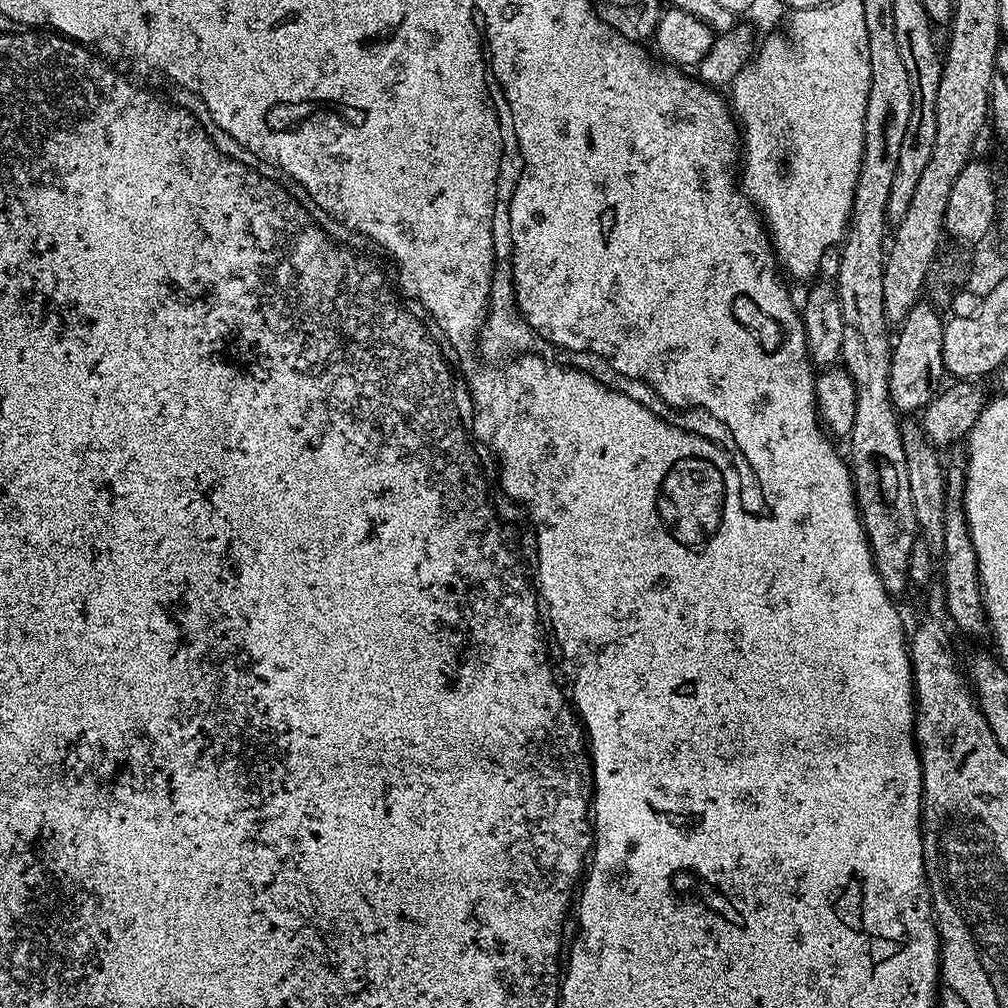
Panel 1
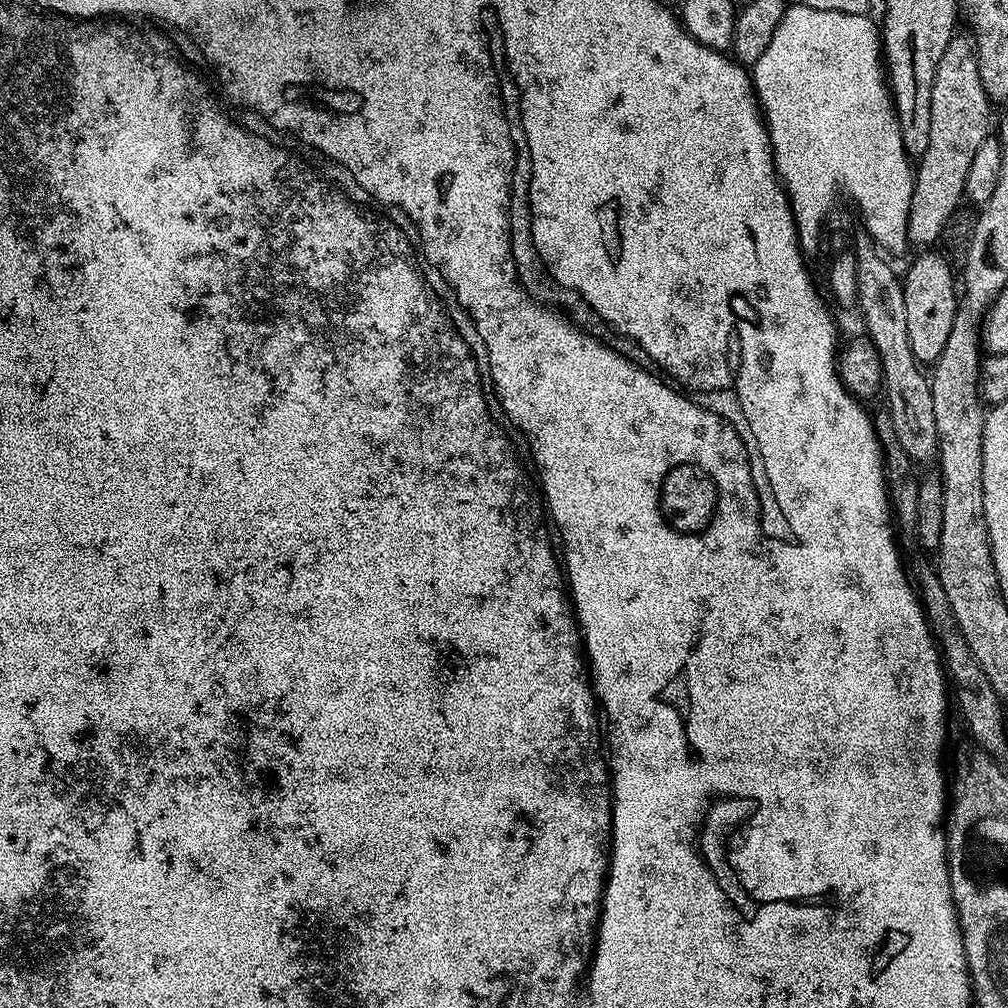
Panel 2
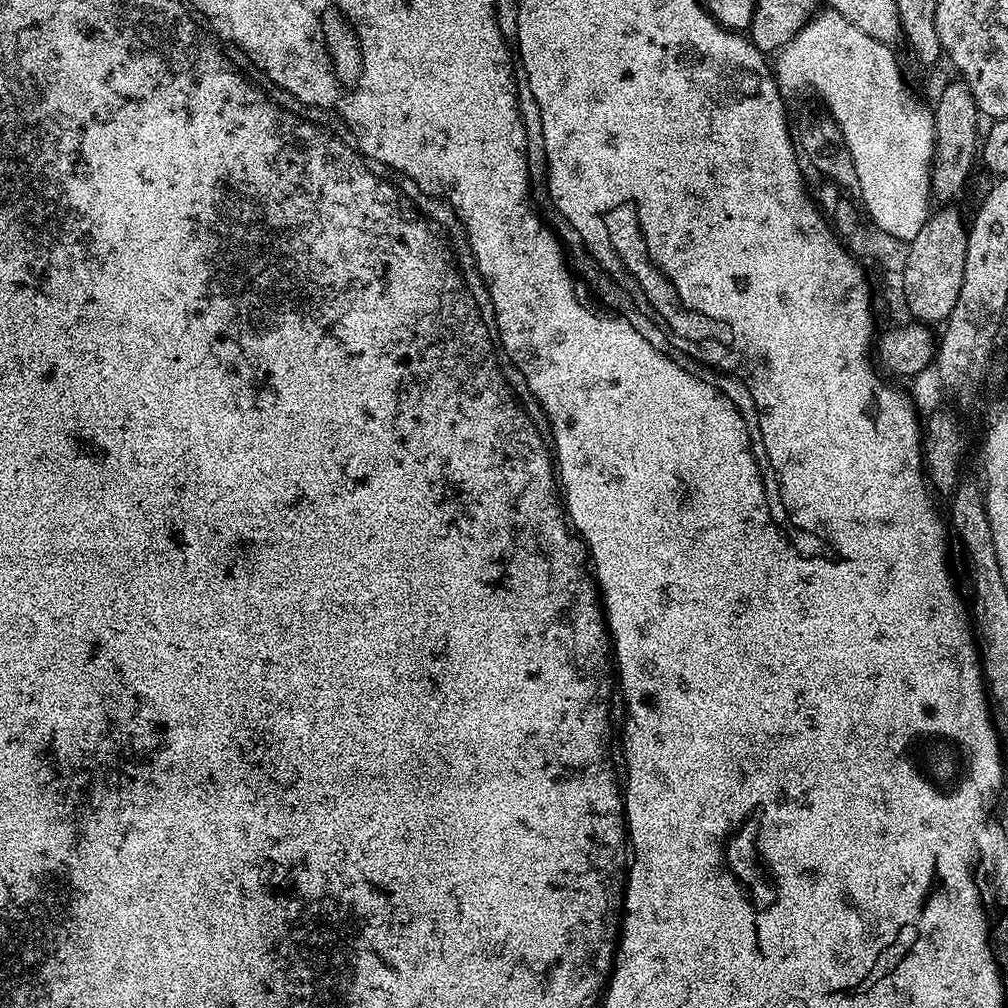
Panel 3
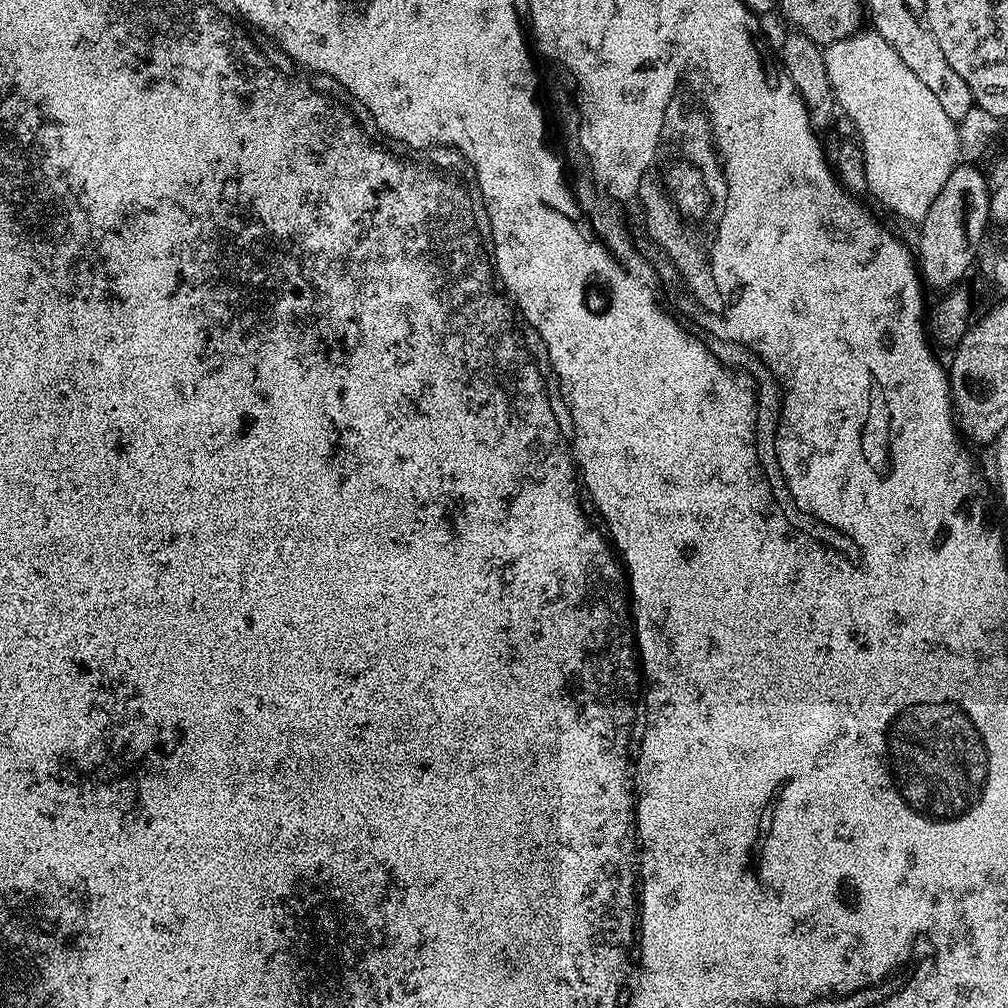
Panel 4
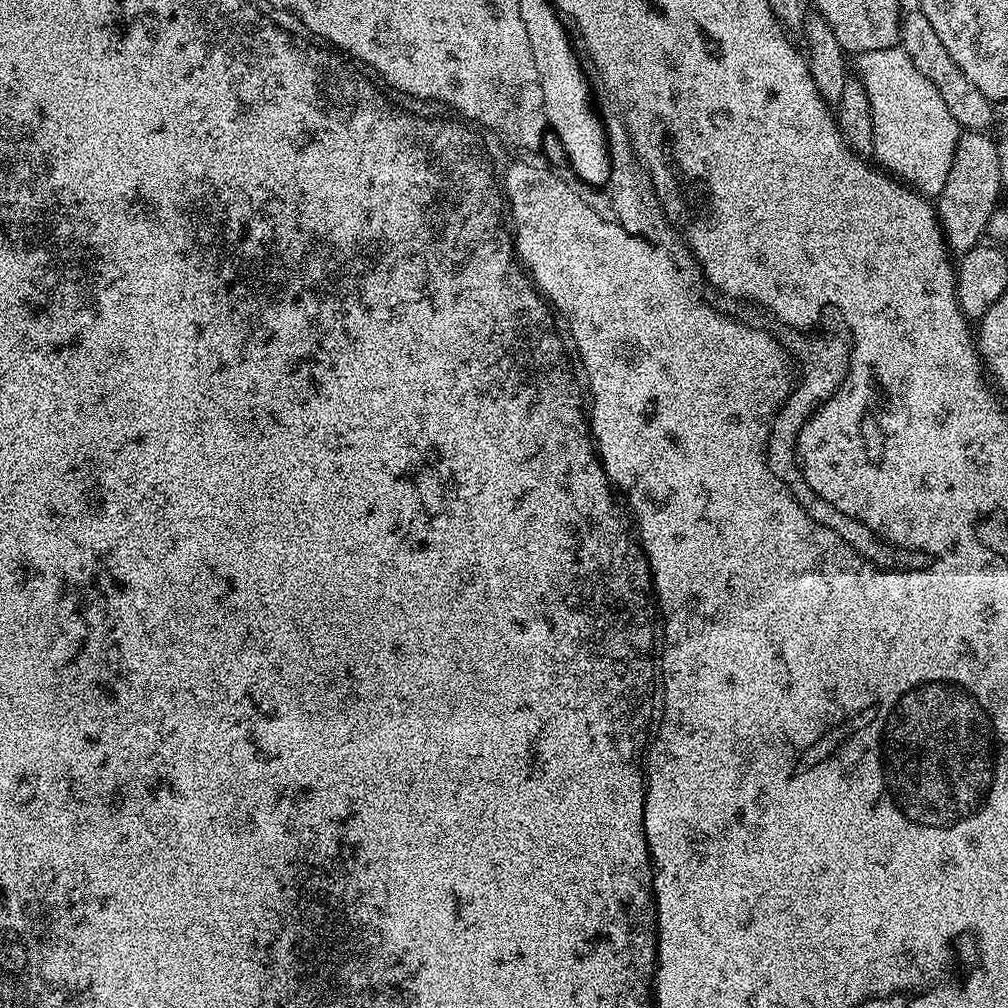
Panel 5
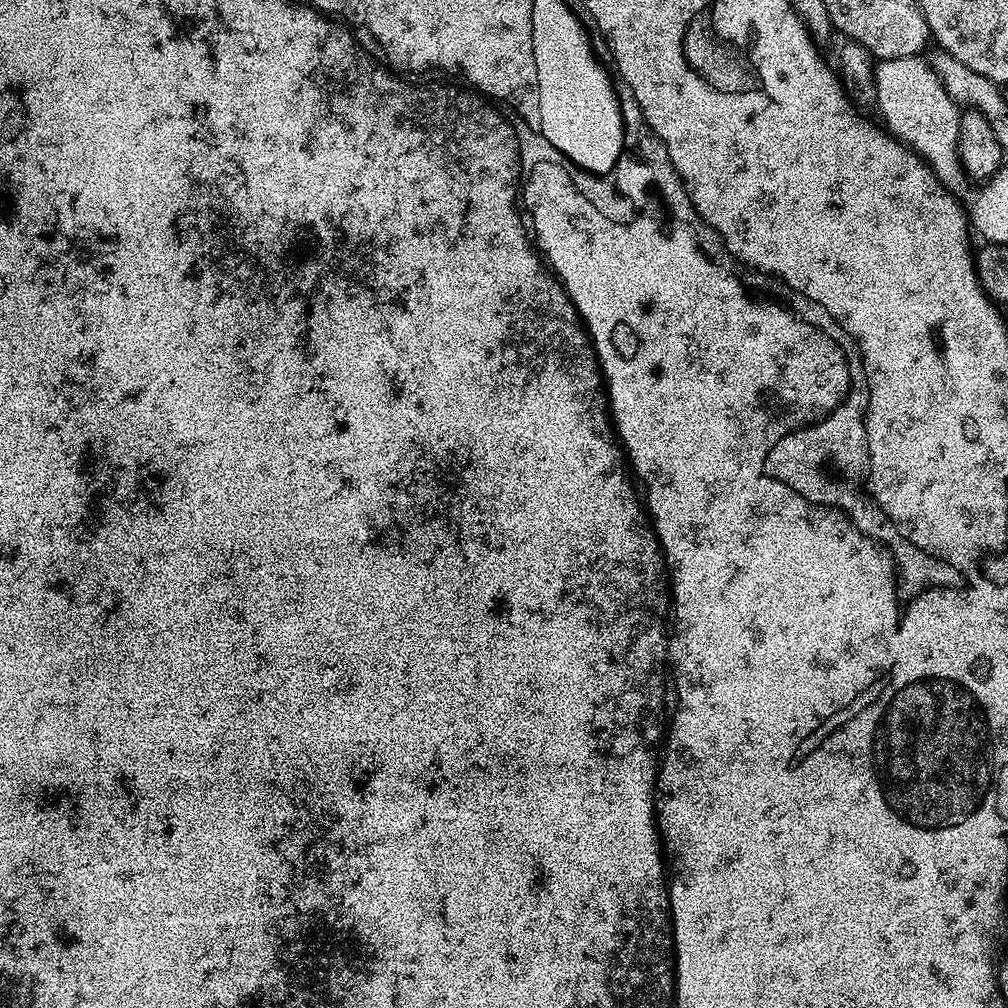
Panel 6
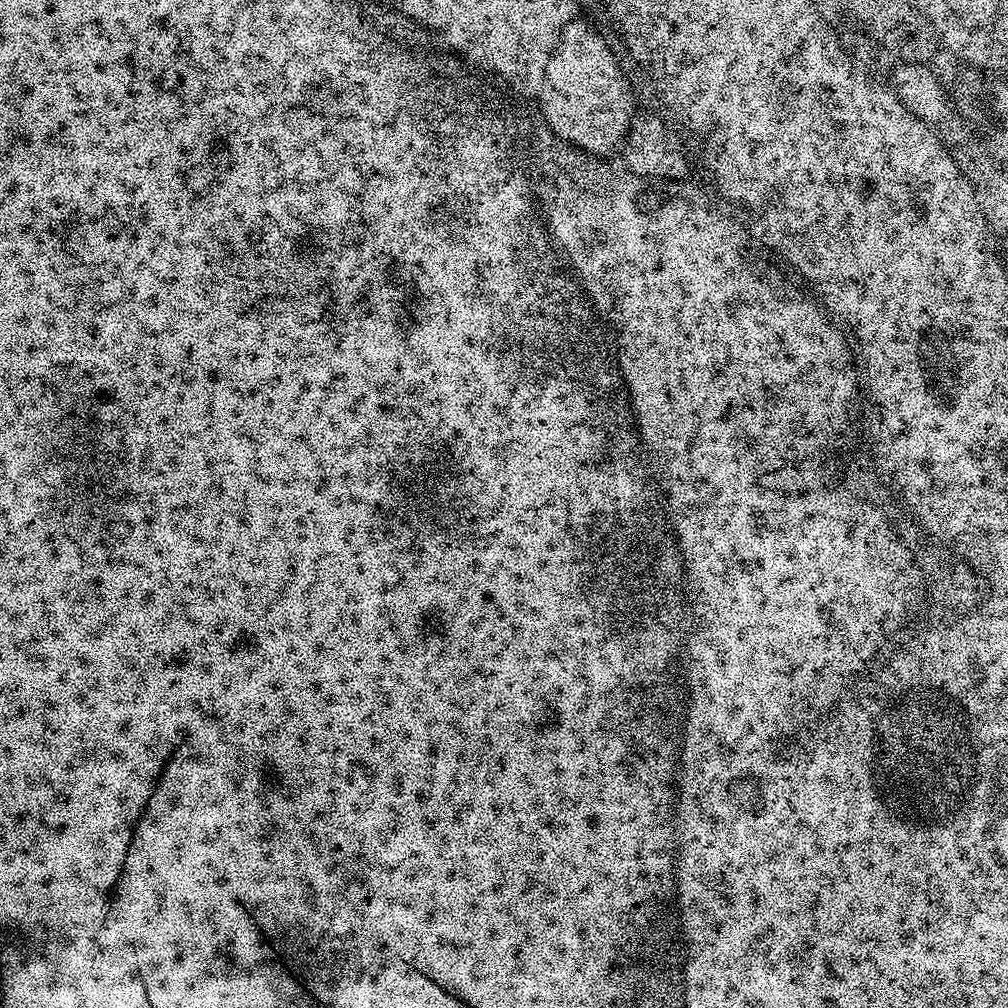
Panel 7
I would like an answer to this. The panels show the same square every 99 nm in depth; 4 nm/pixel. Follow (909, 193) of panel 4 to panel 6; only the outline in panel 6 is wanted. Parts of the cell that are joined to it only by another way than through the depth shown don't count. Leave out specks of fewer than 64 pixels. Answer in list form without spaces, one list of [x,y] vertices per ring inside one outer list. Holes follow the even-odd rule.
[[[923,55],[911,56],[910,58],[890,58],[879,61],[875,65],[876,90],[878,111],[883,127],[900,143],[912,149],[917,156],[927,160],[936,160],[940,156],[940,124],[952,124],[952,107],[956,105],[946,94],[938,74],[932,69],[931,63]]]

